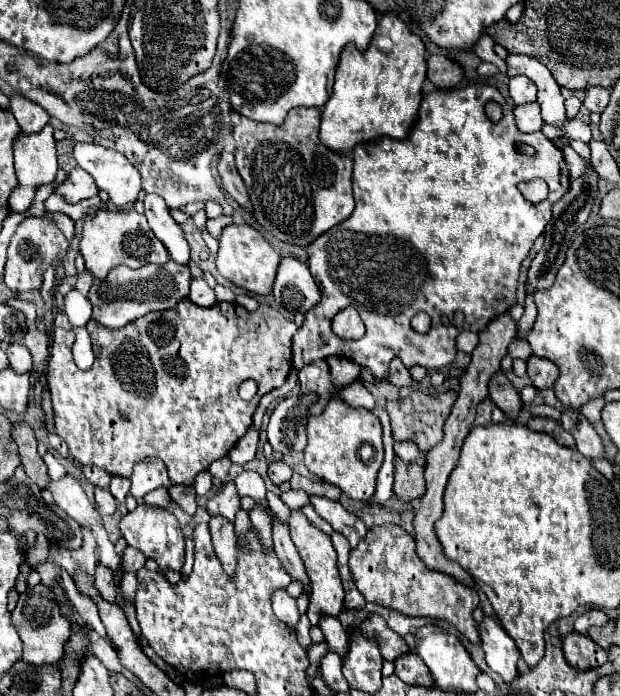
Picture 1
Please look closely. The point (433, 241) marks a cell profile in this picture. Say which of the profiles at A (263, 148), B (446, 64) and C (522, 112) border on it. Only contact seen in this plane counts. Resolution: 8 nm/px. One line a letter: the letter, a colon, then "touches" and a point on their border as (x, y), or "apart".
A: touches (353, 208)
B: touches (449, 89)
C: touches (525, 132)

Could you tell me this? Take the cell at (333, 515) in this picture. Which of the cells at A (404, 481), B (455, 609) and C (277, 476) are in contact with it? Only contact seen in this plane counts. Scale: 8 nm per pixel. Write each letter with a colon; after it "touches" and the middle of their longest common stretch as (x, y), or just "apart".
A: apart
B: touches (361, 540)
C: apart

